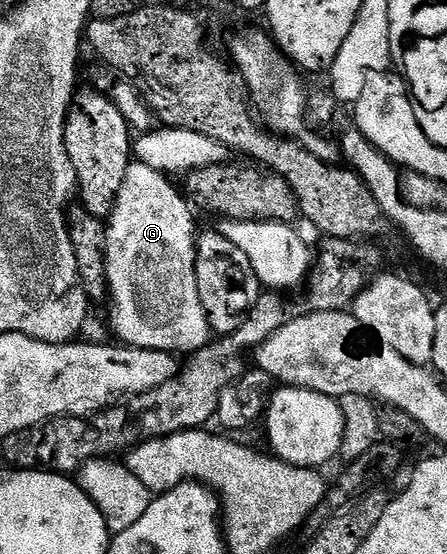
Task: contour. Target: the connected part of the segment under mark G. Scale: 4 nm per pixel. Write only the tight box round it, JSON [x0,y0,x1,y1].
[104,162,214,353]

